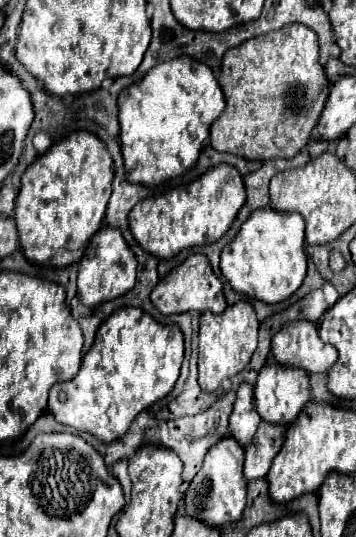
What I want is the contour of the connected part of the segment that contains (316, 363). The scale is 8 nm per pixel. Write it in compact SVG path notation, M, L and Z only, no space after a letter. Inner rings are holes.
M292 321L272 339L272 357L280 365L300 367L306 373L326 373L336 363L338 351L320 339L316 323Z

